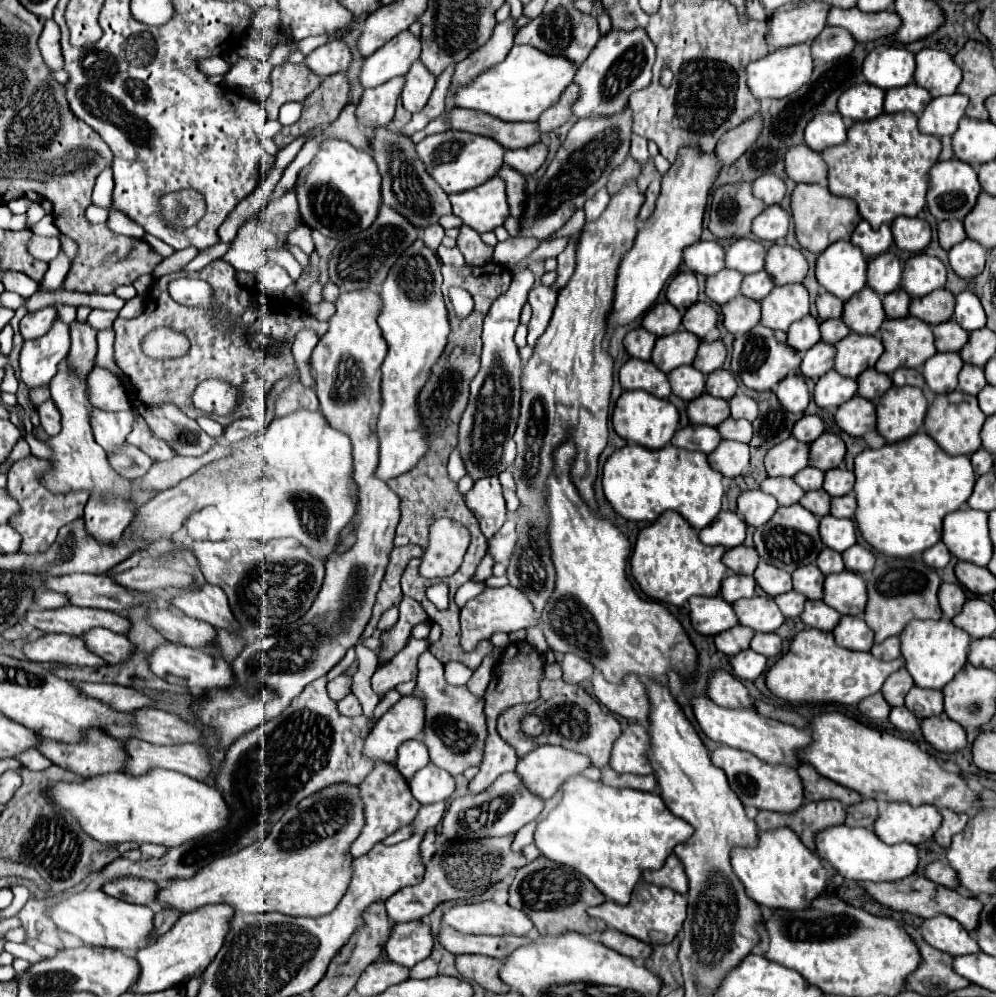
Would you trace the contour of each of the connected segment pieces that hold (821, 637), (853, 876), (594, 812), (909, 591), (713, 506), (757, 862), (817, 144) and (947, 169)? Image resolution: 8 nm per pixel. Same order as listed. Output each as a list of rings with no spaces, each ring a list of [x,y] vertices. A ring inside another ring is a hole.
[[[806,628],[798,632],[788,652],[768,670],[768,690],[788,702],[826,702],[826,704],[858,704],[866,696],[880,692],[884,680],[902,666],[902,660],[878,660],[870,652],[852,652],[836,646],[832,632]]]
[[[832,826],[822,830],[816,836],[818,856],[844,876],[846,880],[856,882],[896,882],[916,872],[918,866],[918,848],[914,844],[894,844],[888,846],[876,838],[876,834],[868,828],[848,828],[848,826]]]
[[[572,776],[562,784],[564,796],[556,810],[536,828],[540,852],[582,872],[610,900],[630,902],[630,894],[644,870],[660,870],[674,846],[686,842],[694,828],[674,816],[660,794],[640,790],[620,790],[584,776]]]
[[[878,554],[874,570],[864,578],[868,588],[864,622],[874,630],[874,644],[880,644],[890,636],[900,634],[906,622],[914,618],[920,618],[920,620],[942,618],[942,610],[936,598],[936,592],[940,588],[940,578],[932,568],[928,568],[922,562],[922,554],[914,554],[906,558],[892,558],[892,556]]]
[[[626,444],[606,460],[602,486],[606,500],[626,520],[654,522],[662,512],[676,510],[696,530],[702,530],[716,518],[724,496],[722,474],[710,468],[706,454],[686,452],[672,444],[660,450]]]
[[[778,828],[762,834],[756,848],[734,848],[732,868],[744,884],[746,894],[756,904],[770,910],[804,910],[828,884],[828,870],[820,858],[812,854],[790,828]]]
[[[818,114],[812,118],[804,132],[804,142],[814,150],[822,152],[828,146],[846,142],[846,126],[840,114]]]
[[[944,160],[936,162],[928,174],[928,194],[926,194],[926,204],[930,214],[942,222],[942,220],[964,220],[964,216],[974,208],[976,198],[980,194],[980,182],[976,176],[976,170],[962,162],[962,160]]]

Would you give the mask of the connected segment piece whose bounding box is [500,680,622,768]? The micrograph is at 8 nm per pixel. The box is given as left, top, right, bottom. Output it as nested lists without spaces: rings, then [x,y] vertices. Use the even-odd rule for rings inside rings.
[[[542,680],[540,686],[540,698],[532,704],[518,704],[508,708],[502,714],[500,720],[500,734],[506,742],[510,742],[516,748],[516,754],[522,758],[528,752],[532,752],[534,748],[542,746],[542,744],[554,744],[554,746],[562,746],[580,754],[586,754],[592,758],[594,766],[604,768],[608,766],[610,760],[610,750],[612,744],[616,742],[616,738],[620,736],[620,722],[614,718],[614,714],[610,714],[608,710],[604,710],[598,700],[594,700],[582,686],[574,686],[574,684],[566,684],[564,680]],[[536,714],[542,718],[544,722],[544,732],[532,740],[516,740],[518,738],[518,728],[524,716]]]

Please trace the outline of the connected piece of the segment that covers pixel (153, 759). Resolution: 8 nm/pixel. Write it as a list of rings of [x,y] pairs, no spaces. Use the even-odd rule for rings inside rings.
[[[138,738],[126,740],[128,752],[128,774],[146,774],[152,768],[166,768],[182,772],[190,778],[204,780],[212,772],[212,762],[208,750],[198,744],[180,744],[180,746],[158,746]]]

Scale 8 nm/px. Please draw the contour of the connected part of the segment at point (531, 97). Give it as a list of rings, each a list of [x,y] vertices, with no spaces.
[[[514,46],[504,62],[482,72],[466,88],[460,88],[452,100],[458,108],[480,110],[506,122],[536,122],[544,110],[558,102],[566,86],[572,84],[576,70],[568,58],[542,54],[534,46]]]

